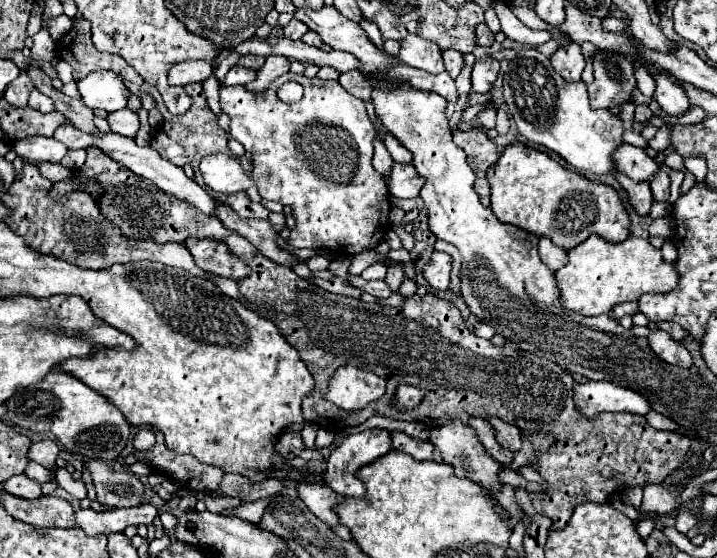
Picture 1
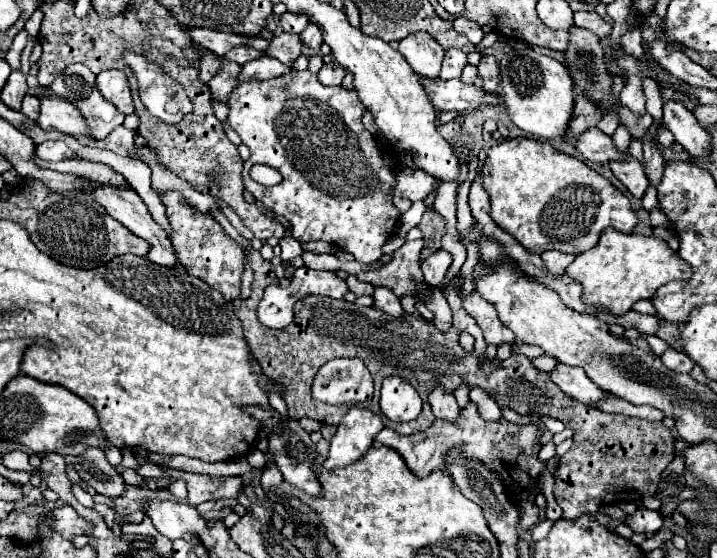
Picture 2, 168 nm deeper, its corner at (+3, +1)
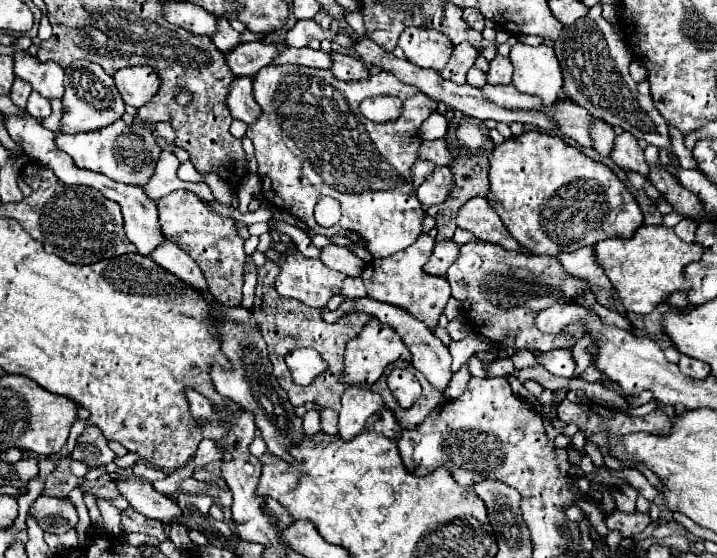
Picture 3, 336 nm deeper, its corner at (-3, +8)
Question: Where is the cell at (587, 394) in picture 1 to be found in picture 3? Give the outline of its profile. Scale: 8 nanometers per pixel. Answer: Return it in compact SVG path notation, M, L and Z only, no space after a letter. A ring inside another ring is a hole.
M552 349L548 353L542 353L542 357L538 357L538 363L558 377L572 379L576 373L576 361L572 359L570 349Z

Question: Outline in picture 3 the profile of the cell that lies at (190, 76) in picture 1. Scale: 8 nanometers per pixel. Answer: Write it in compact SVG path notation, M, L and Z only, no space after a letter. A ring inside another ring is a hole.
M254 41L238 45L236 49L224 55L224 61L234 75L256 75L262 67L270 65L276 55L278 49L272 43Z

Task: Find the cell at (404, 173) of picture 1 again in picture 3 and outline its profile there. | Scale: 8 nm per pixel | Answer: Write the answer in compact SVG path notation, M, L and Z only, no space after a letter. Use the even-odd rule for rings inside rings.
M436 167L432 175L428 175L424 183L416 189L416 195L424 207L442 203L448 197L450 183L452 183L452 171L448 167Z

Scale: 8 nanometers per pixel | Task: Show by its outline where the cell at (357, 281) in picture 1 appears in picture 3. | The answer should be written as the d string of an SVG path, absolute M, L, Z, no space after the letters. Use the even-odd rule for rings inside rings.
M346 277L344 279L344 287L340 291L346 299L348 297L366 297L366 285L362 281L362 277Z

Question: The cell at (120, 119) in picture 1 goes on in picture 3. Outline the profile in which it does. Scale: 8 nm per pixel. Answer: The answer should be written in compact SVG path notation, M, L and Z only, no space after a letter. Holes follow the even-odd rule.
M74 61L66 67L66 81L64 81L64 117L62 129L64 133L88 133L112 125L124 113L124 101L108 73L98 63L90 61Z

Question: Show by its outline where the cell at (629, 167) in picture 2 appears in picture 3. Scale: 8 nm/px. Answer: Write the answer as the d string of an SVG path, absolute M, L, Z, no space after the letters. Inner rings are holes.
M622 133L616 137L616 145L610 153L610 159L620 167L624 169L626 173L634 171L634 173L640 173L640 175L648 175L648 165L644 161L644 151L638 147L636 143L636 137L632 137L630 133Z

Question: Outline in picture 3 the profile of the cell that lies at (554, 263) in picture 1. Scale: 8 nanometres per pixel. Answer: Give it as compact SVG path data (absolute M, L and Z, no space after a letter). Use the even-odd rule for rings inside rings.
M580 247L570 253L562 251L556 255L556 259L562 263L566 273L586 281L588 287L596 294L597 301L610 309L615 290L600 265L594 263L594 247Z

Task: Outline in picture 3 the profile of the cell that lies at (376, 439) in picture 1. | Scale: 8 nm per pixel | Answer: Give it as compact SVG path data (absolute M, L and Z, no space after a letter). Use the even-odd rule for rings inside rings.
M348 387L342 395L338 435L346 441L364 431L366 421L384 407L384 399L364 387Z

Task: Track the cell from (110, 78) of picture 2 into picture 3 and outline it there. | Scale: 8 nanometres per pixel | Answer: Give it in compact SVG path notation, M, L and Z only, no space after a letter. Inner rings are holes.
M126 67L114 73L114 83L126 105L142 107L158 91L158 75L152 67Z

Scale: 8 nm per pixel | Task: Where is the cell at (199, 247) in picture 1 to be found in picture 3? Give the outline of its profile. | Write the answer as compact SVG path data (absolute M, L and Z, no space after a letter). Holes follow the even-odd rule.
M172 191L170 195L156 201L158 221L166 237L178 243L202 269L210 293L230 307L238 307L242 301L242 273L244 273L244 239L236 233L232 217L214 213L208 203L204 203L192 191Z

